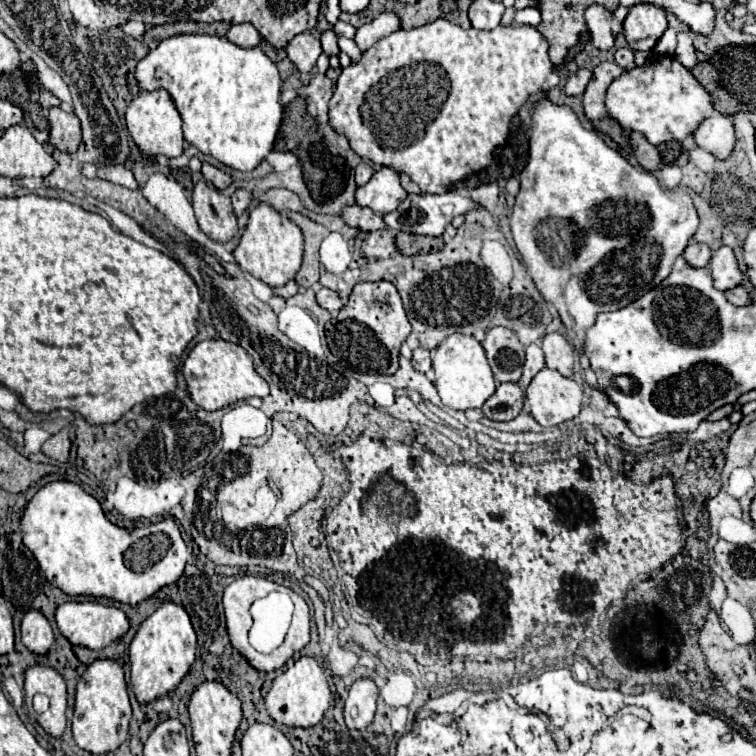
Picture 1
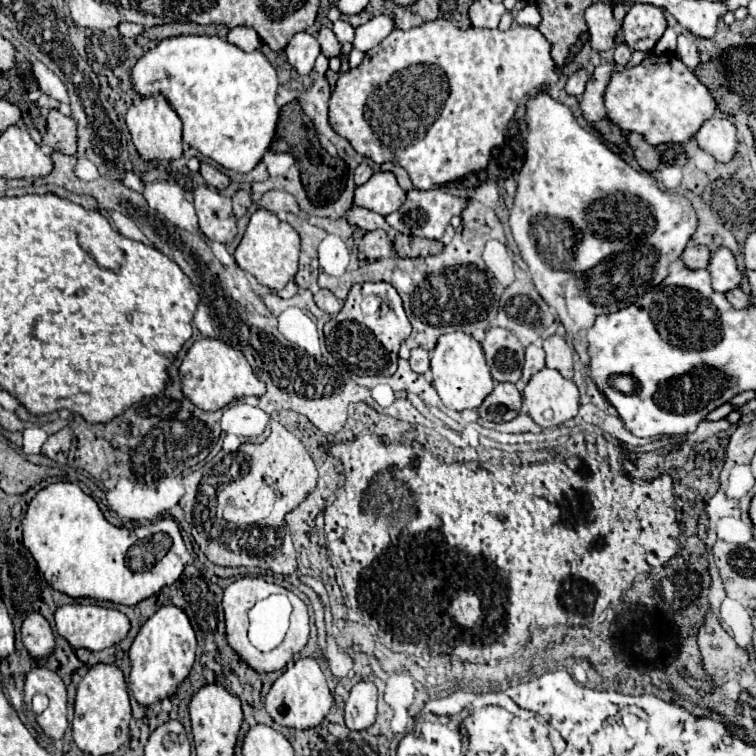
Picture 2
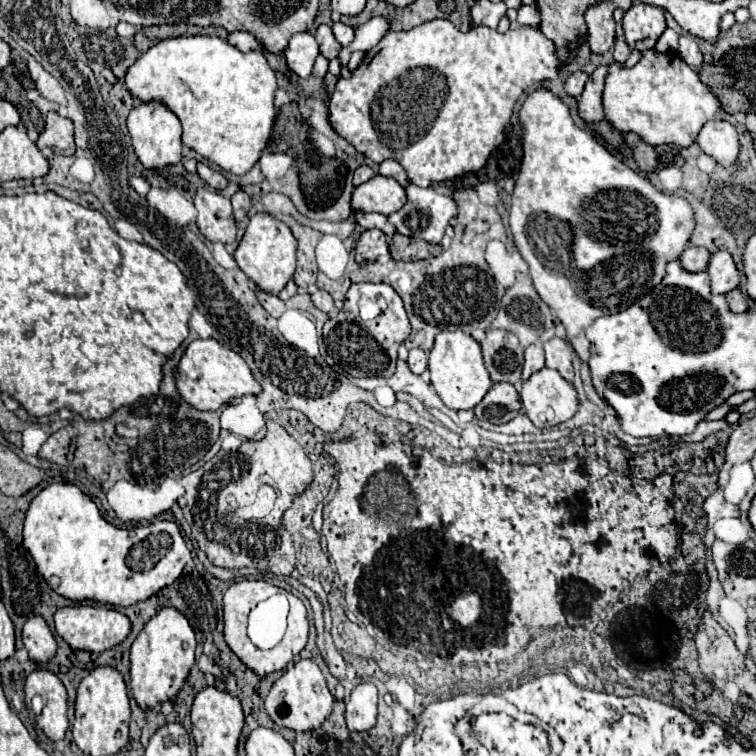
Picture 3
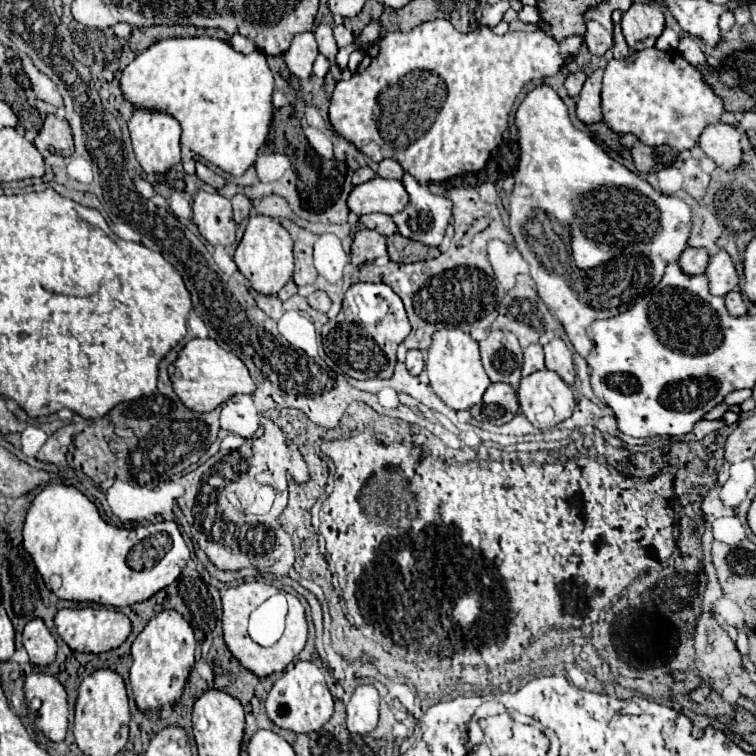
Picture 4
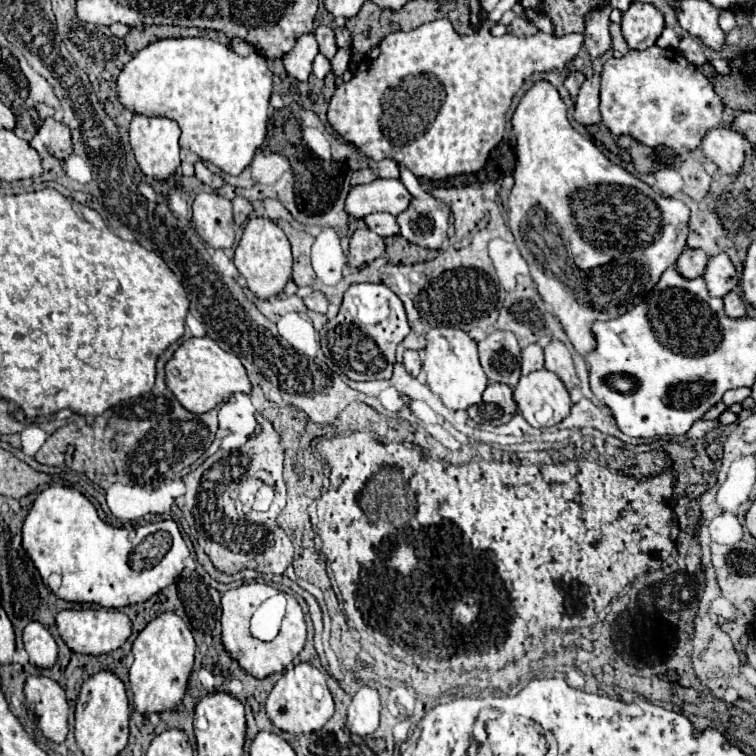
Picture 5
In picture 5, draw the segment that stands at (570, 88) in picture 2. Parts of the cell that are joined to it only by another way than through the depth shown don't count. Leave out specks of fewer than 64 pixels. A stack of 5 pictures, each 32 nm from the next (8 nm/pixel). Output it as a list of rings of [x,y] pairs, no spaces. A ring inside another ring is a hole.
[[[570,72],[570,74],[568,74],[568,78],[564,80],[564,86],[566,86],[566,90],[570,92],[572,98],[578,94],[578,90],[580,90],[580,86],[582,86],[584,80],[586,80],[586,78],[584,78],[582,72]]]

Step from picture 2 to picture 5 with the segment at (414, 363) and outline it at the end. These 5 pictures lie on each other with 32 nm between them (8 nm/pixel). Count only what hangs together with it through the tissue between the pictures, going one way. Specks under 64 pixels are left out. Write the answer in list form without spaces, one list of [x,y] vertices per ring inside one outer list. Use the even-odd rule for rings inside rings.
[[[406,350],[402,364],[404,364],[404,368],[406,368],[408,374],[412,374],[412,376],[418,376],[418,374],[420,374],[422,360],[420,360],[420,356],[418,356],[416,350]]]

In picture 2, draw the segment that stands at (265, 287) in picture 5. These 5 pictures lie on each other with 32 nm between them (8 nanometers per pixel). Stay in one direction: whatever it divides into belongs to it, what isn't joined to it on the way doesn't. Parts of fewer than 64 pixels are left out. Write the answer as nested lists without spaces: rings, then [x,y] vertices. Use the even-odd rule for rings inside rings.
[[[260,208],[250,216],[248,228],[234,252],[234,258],[238,266],[254,276],[262,286],[270,288],[272,292],[278,292],[284,288],[298,270],[298,254],[300,254],[300,236],[294,232],[294,228],[280,220],[276,214]]]

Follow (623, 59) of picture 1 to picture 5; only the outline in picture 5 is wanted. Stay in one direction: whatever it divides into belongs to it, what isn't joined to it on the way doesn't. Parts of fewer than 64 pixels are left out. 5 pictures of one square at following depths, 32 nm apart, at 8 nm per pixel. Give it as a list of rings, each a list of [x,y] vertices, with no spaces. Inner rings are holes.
[[[610,24],[610,38],[612,38],[612,52],[616,58],[622,58],[628,52],[628,44],[620,32],[620,24]]]

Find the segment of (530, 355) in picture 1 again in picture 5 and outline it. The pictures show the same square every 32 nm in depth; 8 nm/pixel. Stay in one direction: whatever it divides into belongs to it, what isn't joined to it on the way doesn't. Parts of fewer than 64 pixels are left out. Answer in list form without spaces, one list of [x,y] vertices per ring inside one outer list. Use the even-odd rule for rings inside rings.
[[[530,344],[522,350],[522,374],[530,374],[534,370],[544,368],[544,354],[538,344]]]

